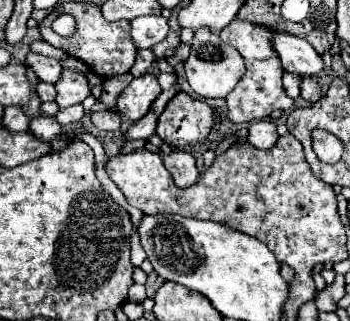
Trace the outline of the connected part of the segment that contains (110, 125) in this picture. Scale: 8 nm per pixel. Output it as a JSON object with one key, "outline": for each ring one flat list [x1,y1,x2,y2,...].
{"outline":[[105,109,105,111,95,111,95,113,91,115,91,123,93,123,99,131,117,131,119,125,121,125,121,119,119,119,119,115,117,115,115,111]]}

